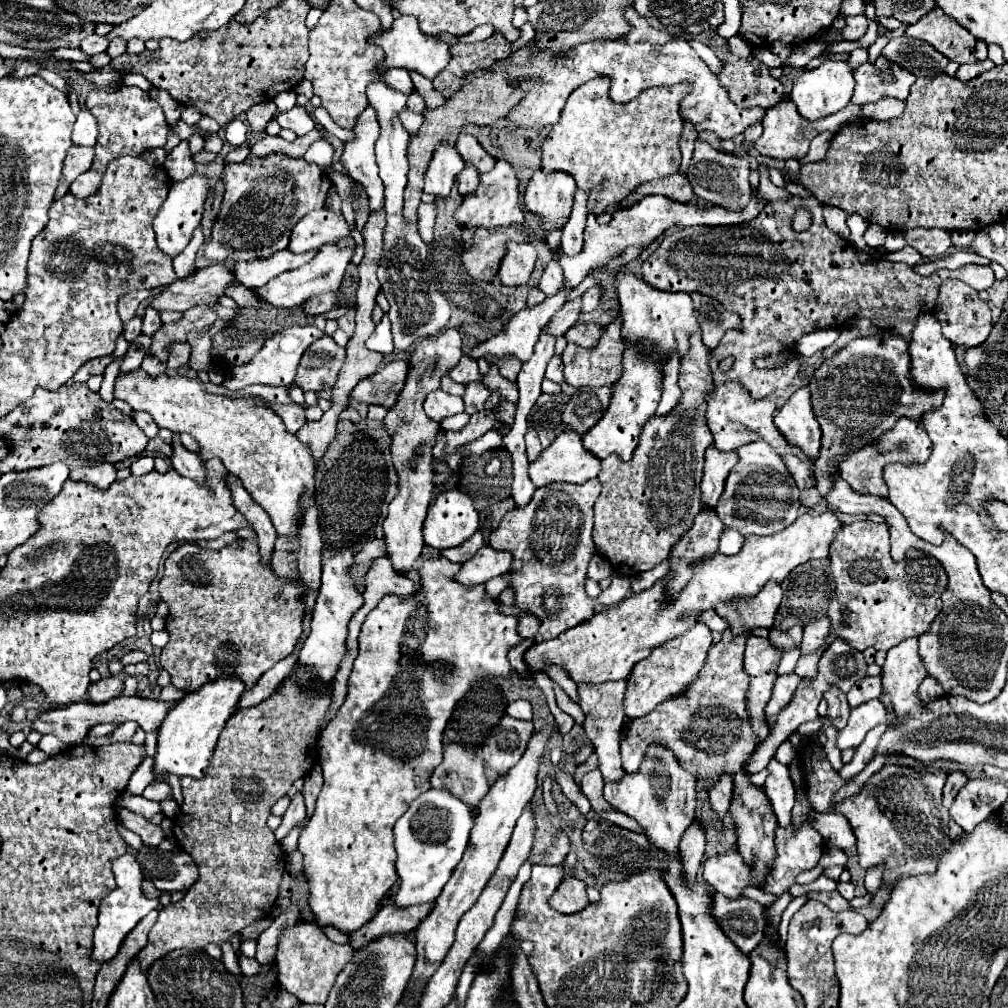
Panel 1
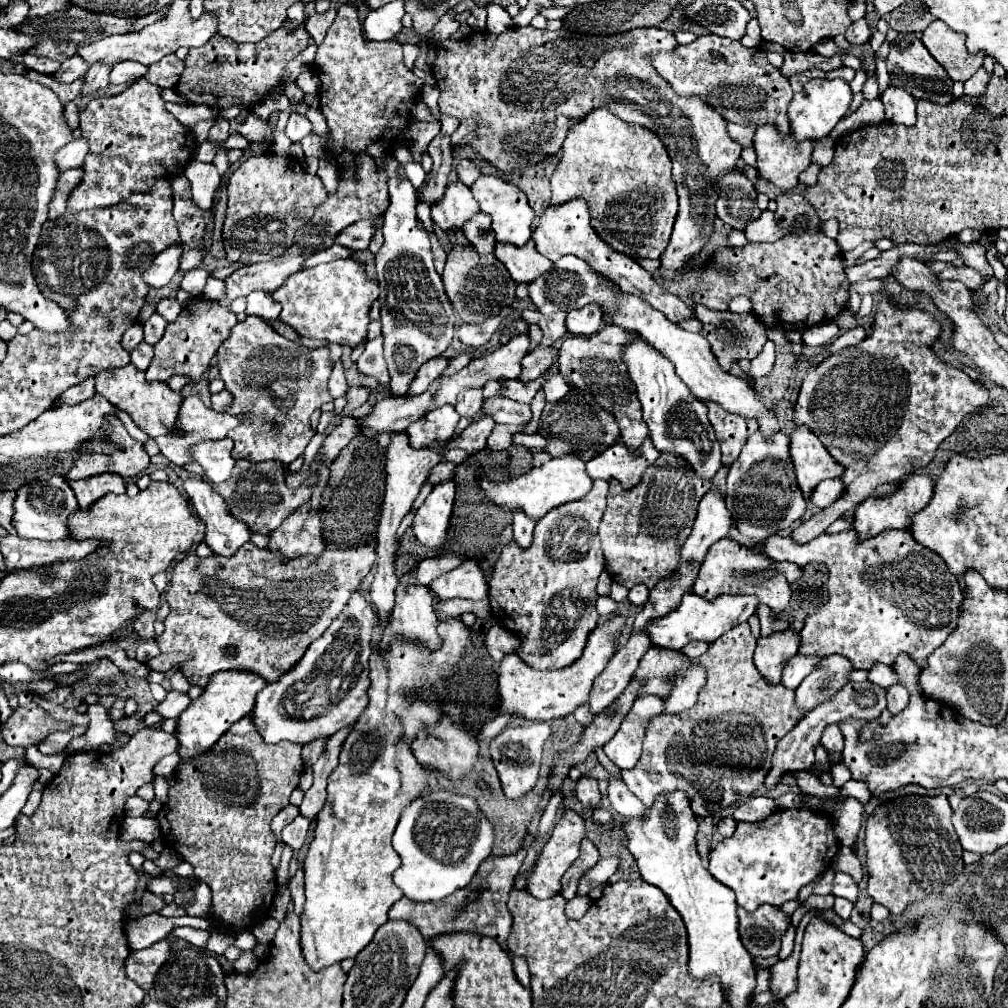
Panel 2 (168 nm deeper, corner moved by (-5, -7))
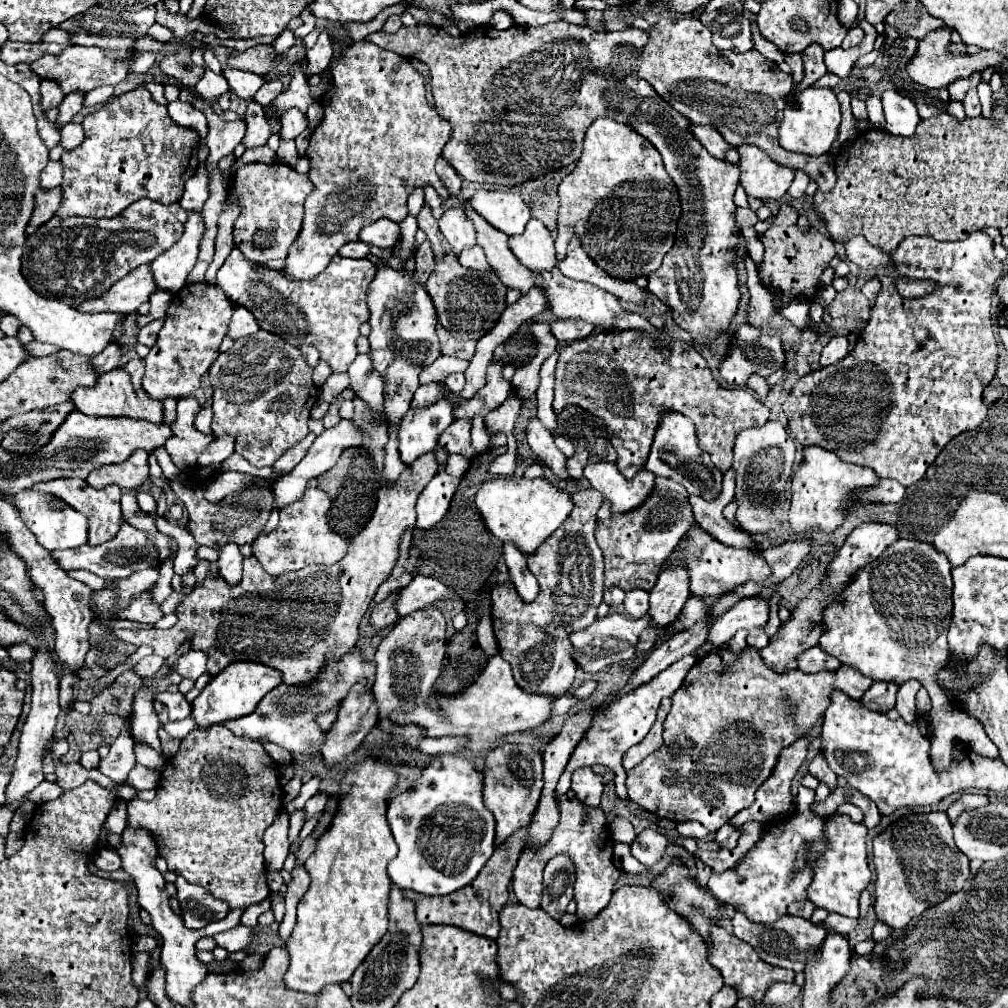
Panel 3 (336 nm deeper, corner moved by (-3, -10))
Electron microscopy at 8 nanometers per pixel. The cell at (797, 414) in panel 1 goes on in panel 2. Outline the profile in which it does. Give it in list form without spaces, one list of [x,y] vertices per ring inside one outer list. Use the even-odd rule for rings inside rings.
[[[797,425],[797,429],[791,433],[789,451],[795,465],[799,489],[805,497],[811,497],[811,491],[815,491],[817,483],[823,479],[841,477],[845,471],[845,467],[831,457],[825,445],[803,425]]]

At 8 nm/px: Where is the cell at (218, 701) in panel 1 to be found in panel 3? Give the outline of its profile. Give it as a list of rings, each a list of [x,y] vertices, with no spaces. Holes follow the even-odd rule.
[[[235,662],[229,664],[221,674],[211,678],[211,682],[201,690],[201,694],[193,700],[191,718],[197,722],[197,728],[207,730],[213,724],[223,724],[227,720],[243,718],[245,714],[251,714],[261,698],[271,692],[281,682],[281,674],[265,664],[257,662]]]

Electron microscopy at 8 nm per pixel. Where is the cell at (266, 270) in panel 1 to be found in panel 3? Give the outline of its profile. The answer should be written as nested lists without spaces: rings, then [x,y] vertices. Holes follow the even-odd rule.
[[[359,240],[357,242],[347,242],[345,246],[341,246],[339,254],[345,256],[345,258],[367,258],[369,256],[369,244],[359,242]]]

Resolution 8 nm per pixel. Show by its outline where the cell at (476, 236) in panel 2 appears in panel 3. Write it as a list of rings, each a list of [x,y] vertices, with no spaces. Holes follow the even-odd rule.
[[[479,244],[465,248],[465,250],[459,254],[459,262],[461,262],[465,268],[471,268],[471,270],[489,270],[489,264],[487,264],[485,254],[483,254],[483,250],[481,250]]]

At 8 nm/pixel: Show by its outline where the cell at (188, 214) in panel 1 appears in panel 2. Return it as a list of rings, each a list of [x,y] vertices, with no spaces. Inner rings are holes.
[[[171,245],[153,259],[151,267],[143,273],[143,281],[153,289],[167,285],[179,269],[179,259],[181,259],[181,245]]]

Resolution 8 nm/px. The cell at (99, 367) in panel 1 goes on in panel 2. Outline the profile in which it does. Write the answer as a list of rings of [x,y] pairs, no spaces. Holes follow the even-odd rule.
[[[85,379],[81,385],[75,385],[75,387],[69,387],[67,391],[63,391],[63,395],[59,397],[59,403],[65,403],[65,405],[77,405],[77,403],[83,403],[87,399],[91,399],[95,395],[95,379]]]

